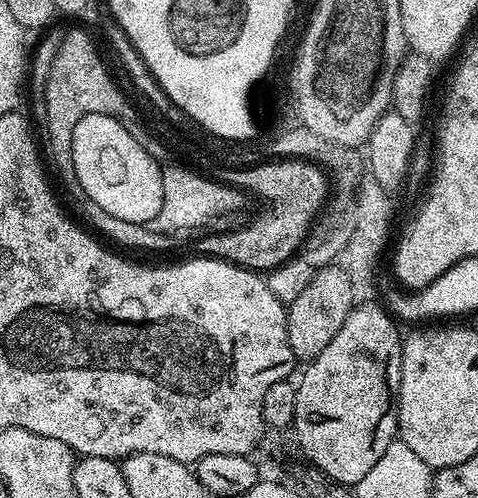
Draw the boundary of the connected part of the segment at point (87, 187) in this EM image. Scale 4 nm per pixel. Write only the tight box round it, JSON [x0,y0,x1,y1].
[72,114,163,224]

